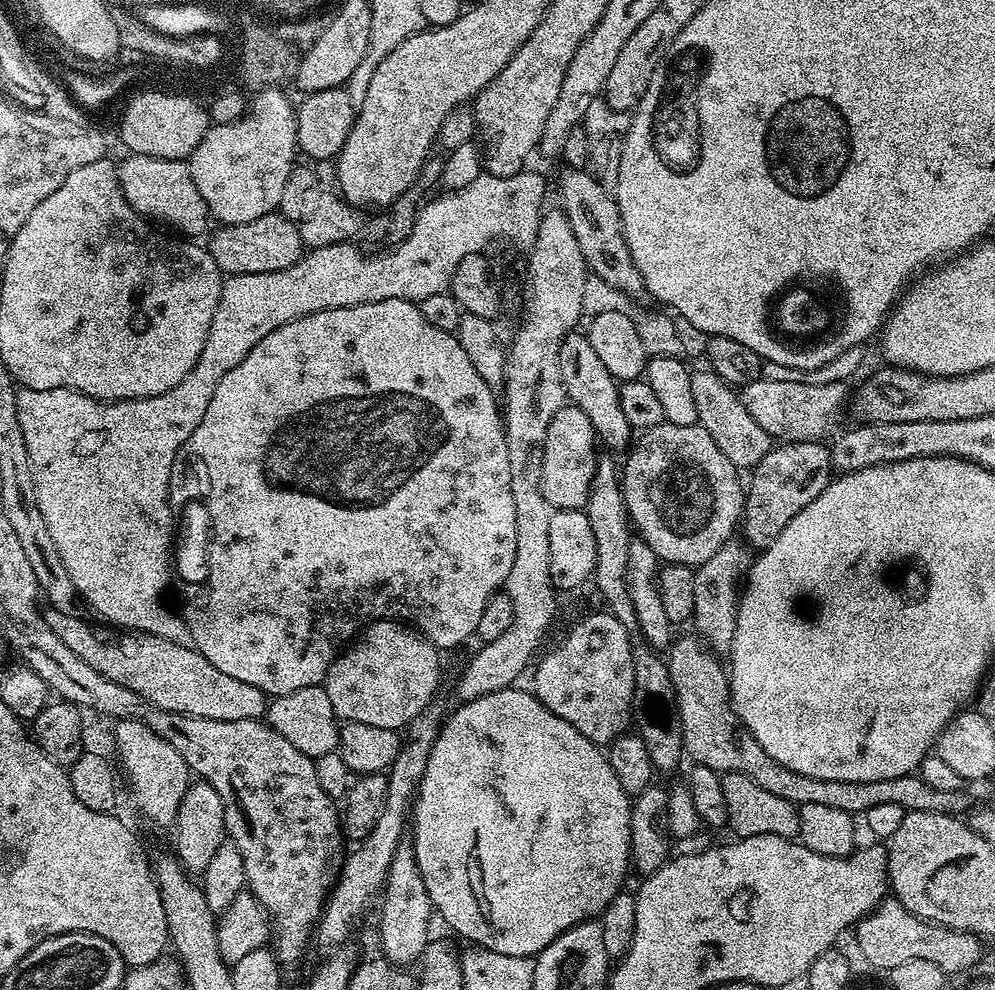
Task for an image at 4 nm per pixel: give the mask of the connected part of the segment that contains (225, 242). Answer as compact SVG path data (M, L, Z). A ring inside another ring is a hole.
M277 210L270 214L262 214L262 218L254 218L254 222L220 224L217 232L212 232L207 237L208 252L225 277L286 270L301 260L306 249L297 221L287 220L282 213L283 211Z

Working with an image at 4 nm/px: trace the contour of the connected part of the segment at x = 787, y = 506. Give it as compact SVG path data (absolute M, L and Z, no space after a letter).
M819 440L777 443L766 458L751 469L752 485L747 485L744 494L743 543L756 550L768 548L770 542L786 530L790 518L794 518L798 510L806 510L806 506L826 490L833 472L832 454L827 443Z

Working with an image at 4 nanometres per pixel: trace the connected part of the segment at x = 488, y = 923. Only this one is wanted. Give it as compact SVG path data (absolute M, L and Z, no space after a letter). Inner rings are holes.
M511 686L459 706L461 708L457 707L440 728L414 799L414 823L410 829L416 840L418 870L425 880L433 909L462 939L473 940L473 945L494 950L498 954L535 958L564 931L578 923L599 917L609 902L625 887L624 875L630 872L632 855L630 798L624 793L622 786L618 786L618 778L601 745L574 730L570 722L558 718L558 714L550 711L531 691L523 692L520 686Z

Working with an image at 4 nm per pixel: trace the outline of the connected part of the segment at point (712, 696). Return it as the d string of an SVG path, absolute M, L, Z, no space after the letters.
M678 635L671 641L666 652L666 663L670 670L670 682L676 695L678 718L682 722L682 742L687 759L692 764L710 766L710 770L721 774L737 772L746 774L762 790L770 790L778 798L794 805L813 804L830 806L830 810L842 810L856 818L871 807L893 803L905 812L946 812L964 814L973 807L974 801L964 790L951 792L948 789L932 789L919 774L909 774L902 778L890 778L882 782L842 782L823 780L798 774L782 766L754 738L754 734L741 724L732 708L730 699L730 676L719 664L717 653L709 648L699 635Z

